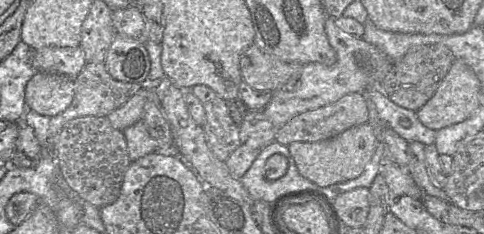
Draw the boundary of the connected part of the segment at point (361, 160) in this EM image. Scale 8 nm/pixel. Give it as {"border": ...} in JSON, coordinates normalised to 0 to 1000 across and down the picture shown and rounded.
{"border":[[[762,526],[731,538],[705,573],[657,607],[603,607],[593,628],[618,739],[657,795],[676,799],[744,752],[771,671],[783,603]]]}

